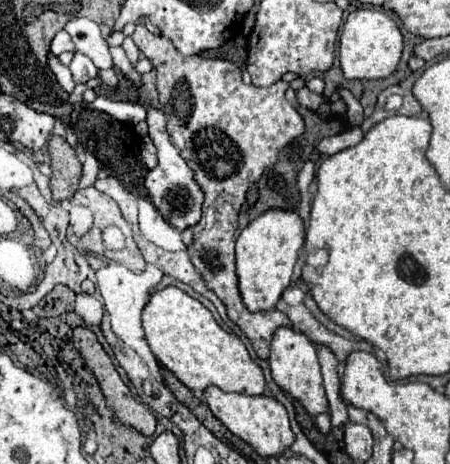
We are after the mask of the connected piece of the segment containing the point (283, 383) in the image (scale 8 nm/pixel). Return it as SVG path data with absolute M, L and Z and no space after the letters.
M281 327L277 329L273 343L271 343L271 355L269 355L269 365L275 383L287 391L293 399L297 399L305 411L315 417L319 413L329 413L329 401L325 397L323 389L323 379L321 379L321 367L317 361L317 353L313 343L309 341L307 335L291 329L291 327Z

